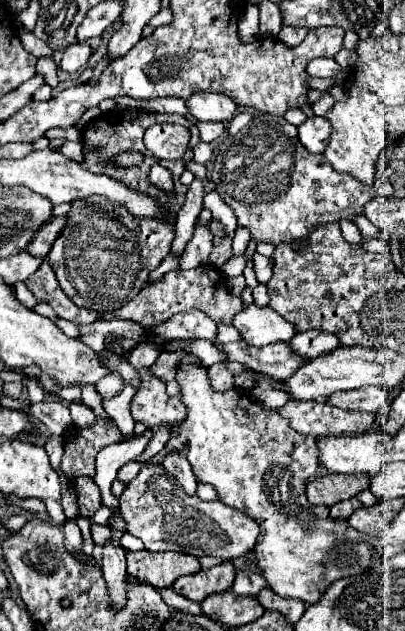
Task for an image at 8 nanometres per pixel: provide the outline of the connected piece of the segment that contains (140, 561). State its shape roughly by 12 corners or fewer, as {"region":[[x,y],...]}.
{"region":[[126,552],[128,574],[154,588],[196,574],[180,552]]}

